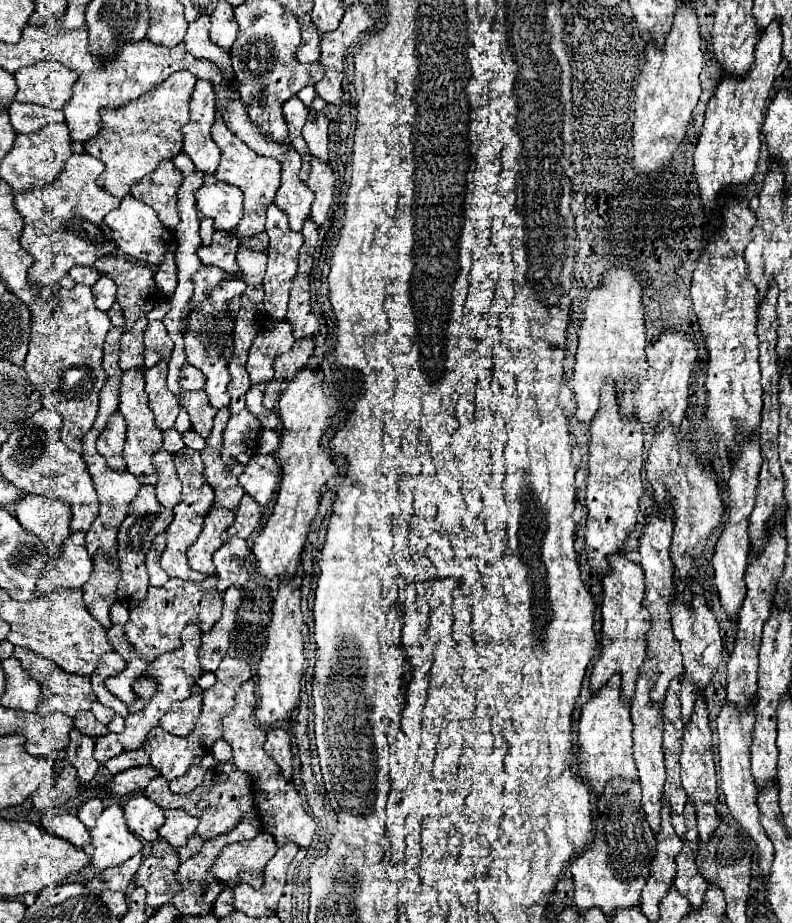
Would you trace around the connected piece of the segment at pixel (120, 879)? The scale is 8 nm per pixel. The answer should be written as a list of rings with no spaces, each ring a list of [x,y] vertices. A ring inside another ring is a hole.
[[[142,853],[134,855],[132,859],[128,859],[126,863],[118,865],[118,867],[110,867],[108,871],[102,871],[98,877],[94,877],[92,881],[86,883],[86,887],[94,893],[102,893],[106,889],[114,889],[114,891],[126,891],[126,887],[130,885],[130,881],[134,879],[138,867],[142,863]]]

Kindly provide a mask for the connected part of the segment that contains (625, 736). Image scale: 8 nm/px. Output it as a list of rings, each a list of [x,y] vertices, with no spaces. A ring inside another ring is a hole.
[[[614,673],[600,691],[592,695],[588,703],[582,705],[582,717],[580,717],[580,767],[578,775],[584,777],[590,787],[596,791],[596,795],[602,793],[610,777],[638,777],[636,775],[636,763],[632,755],[632,721],[630,721],[630,705],[620,695],[620,673]]]

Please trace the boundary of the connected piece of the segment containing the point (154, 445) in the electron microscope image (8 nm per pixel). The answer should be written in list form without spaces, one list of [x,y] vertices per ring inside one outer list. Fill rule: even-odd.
[[[142,369],[124,371],[122,383],[120,383],[120,405],[118,407],[126,419],[126,425],[128,425],[128,435],[126,435],[126,445],[124,445],[126,469],[138,477],[140,485],[154,485],[156,471],[154,471],[154,465],[150,463],[150,455],[154,455],[156,451],[162,449],[162,431],[156,427],[154,415],[148,407],[148,395],[144,391]]]

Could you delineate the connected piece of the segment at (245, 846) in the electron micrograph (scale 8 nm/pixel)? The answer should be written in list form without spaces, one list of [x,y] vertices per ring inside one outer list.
[[[258,833],[258,837],[248,839],[248,841],[240,841],[234,847],[226,845],[218,853],[218,857],[216,857],[214,865],[208,869],[208,873],[212,877],[216,877],[218,881],[228,883],[242,869],[246,869],[246,871],[262,871],[266,867],[266,863],[274,857],[276,849],[278,847],[270,839],[270,835]]]

